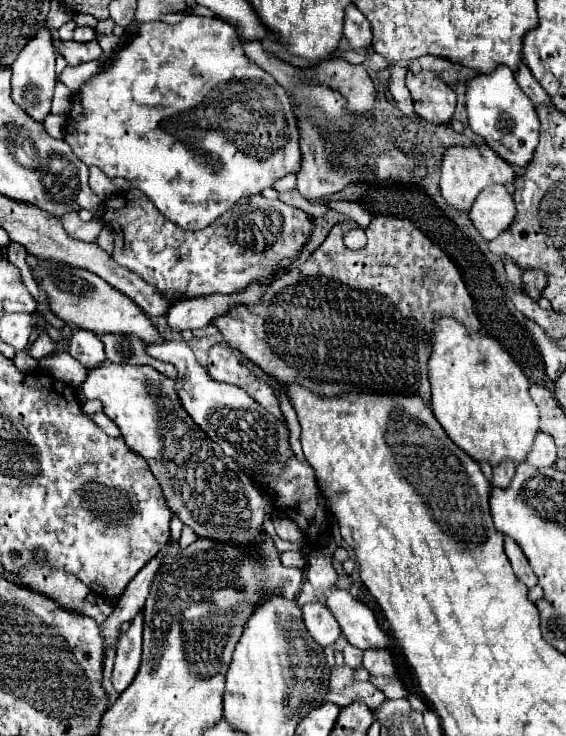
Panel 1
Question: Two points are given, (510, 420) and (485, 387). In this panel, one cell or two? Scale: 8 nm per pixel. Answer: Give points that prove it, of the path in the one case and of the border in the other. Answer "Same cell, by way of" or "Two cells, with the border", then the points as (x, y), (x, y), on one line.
Same cell, by way of (511, 419), (504, 403)

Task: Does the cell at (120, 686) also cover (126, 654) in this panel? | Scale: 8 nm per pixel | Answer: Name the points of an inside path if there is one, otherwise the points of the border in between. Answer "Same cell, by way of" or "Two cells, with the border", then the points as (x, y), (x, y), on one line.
Same cell, by way of (126, 669)

